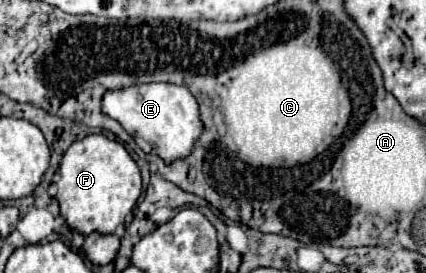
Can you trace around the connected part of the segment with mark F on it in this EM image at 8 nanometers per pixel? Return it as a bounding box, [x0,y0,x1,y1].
[57,134,141,234]

